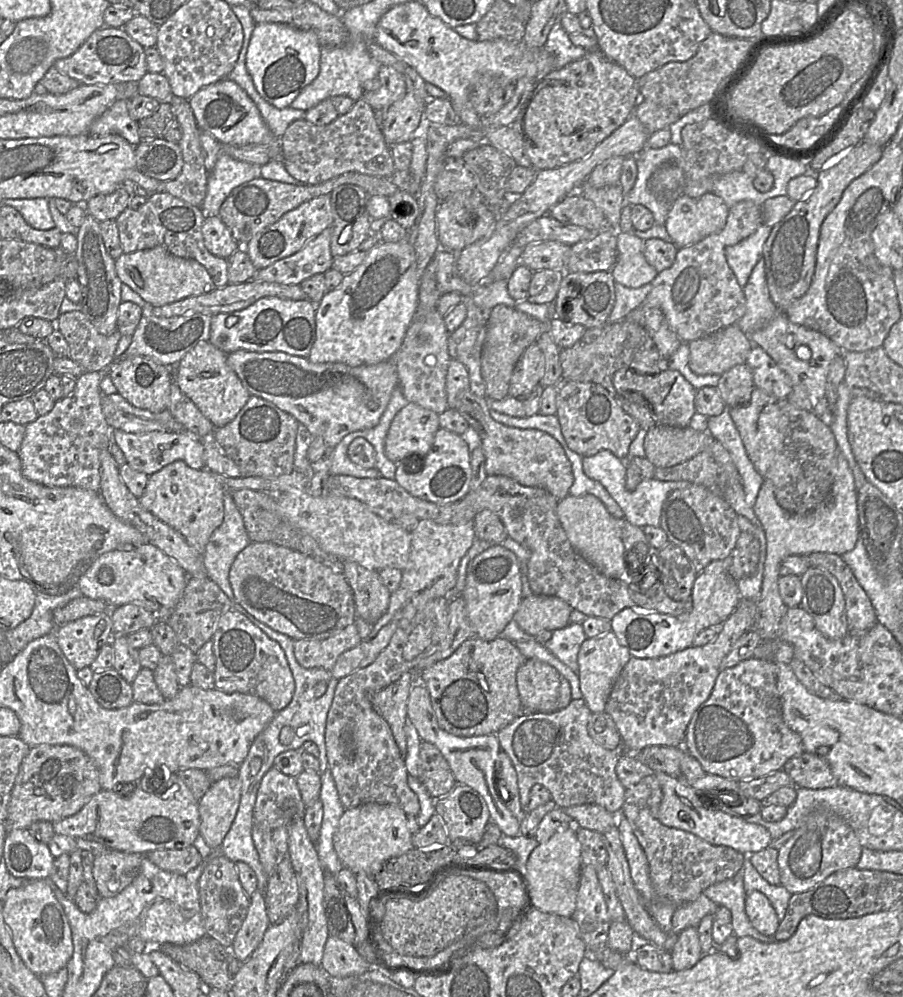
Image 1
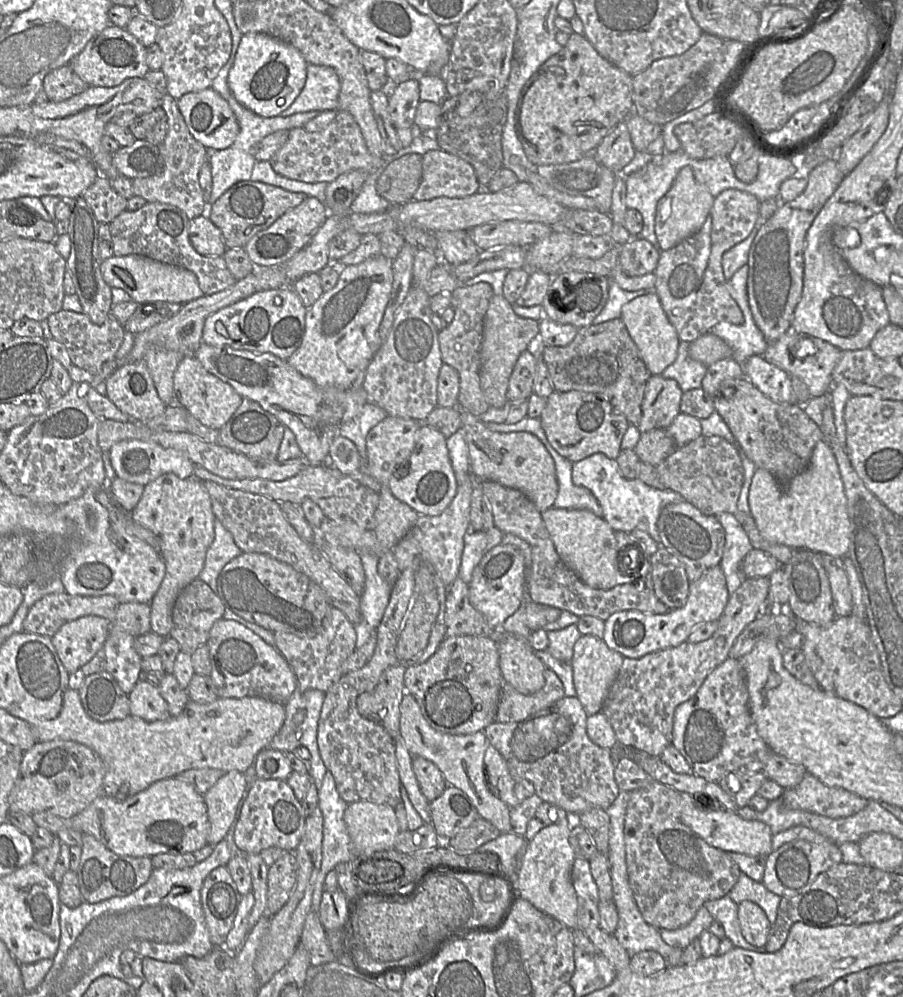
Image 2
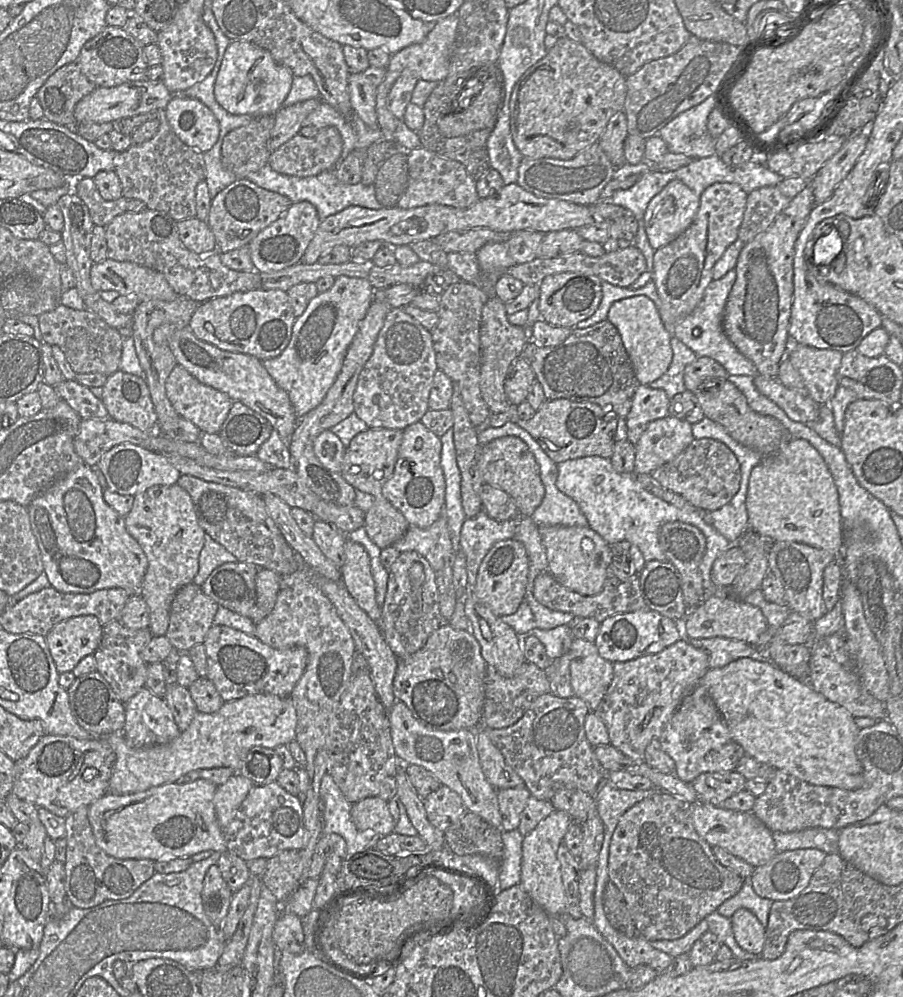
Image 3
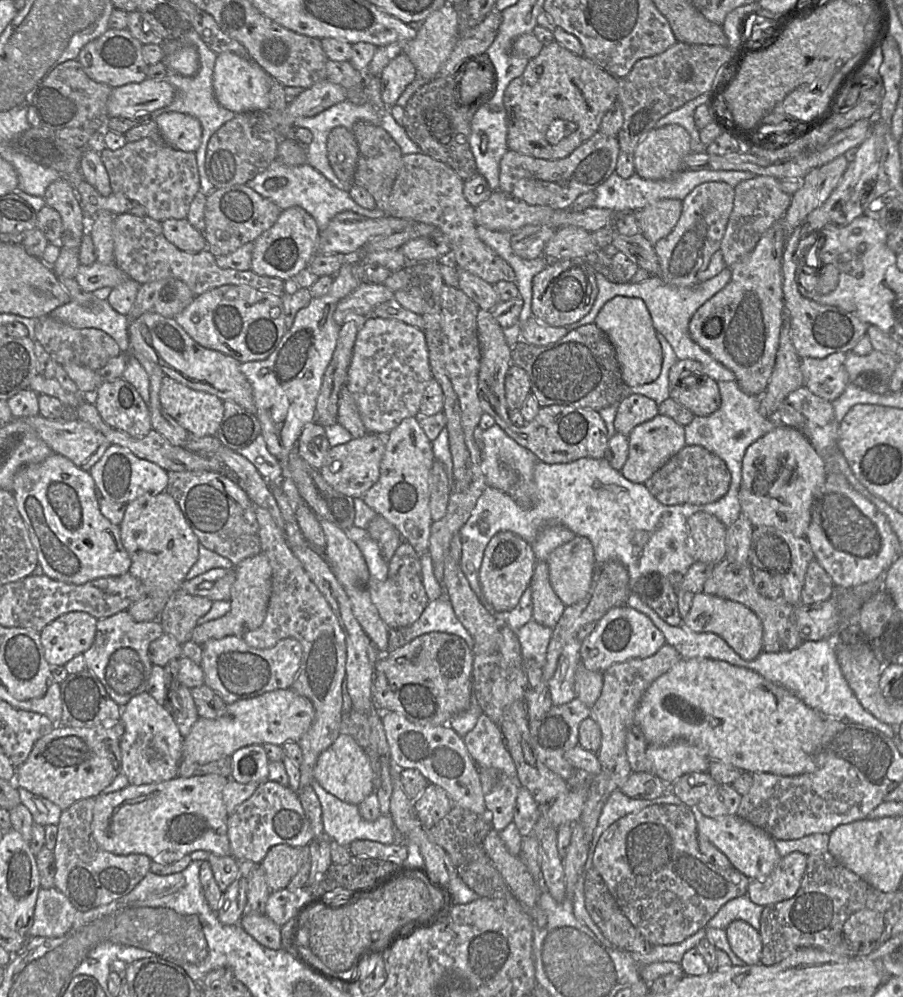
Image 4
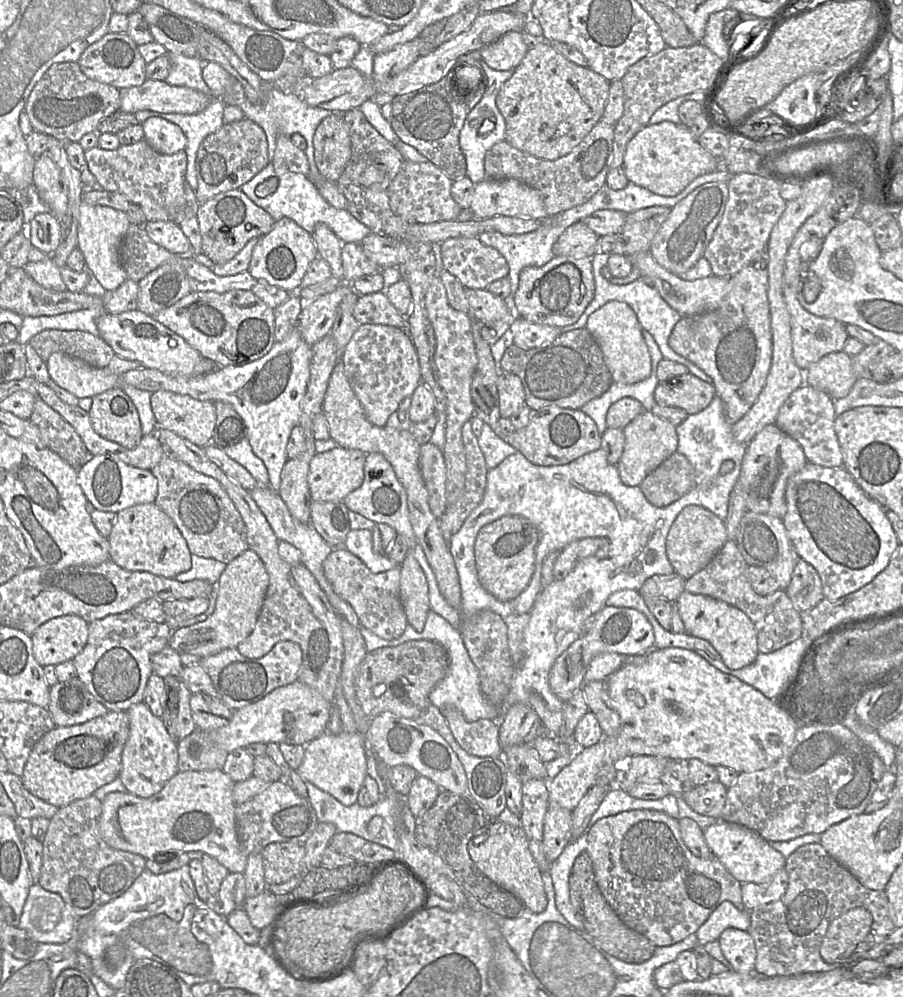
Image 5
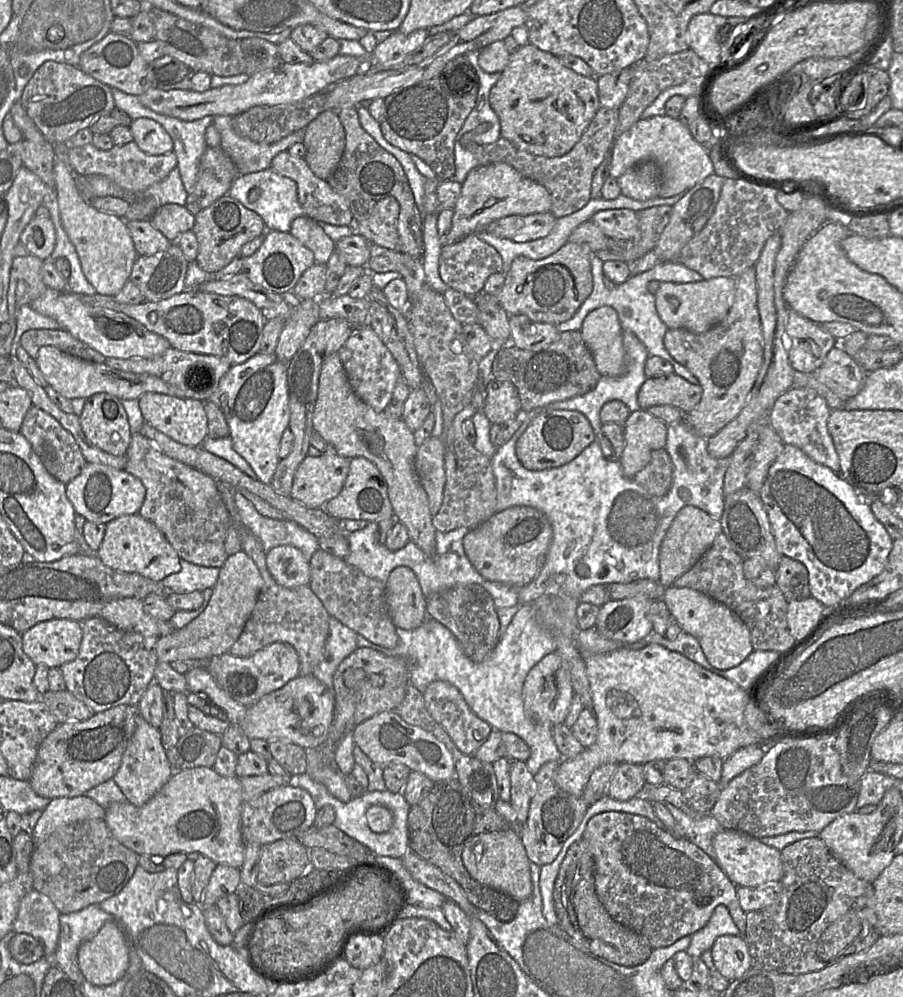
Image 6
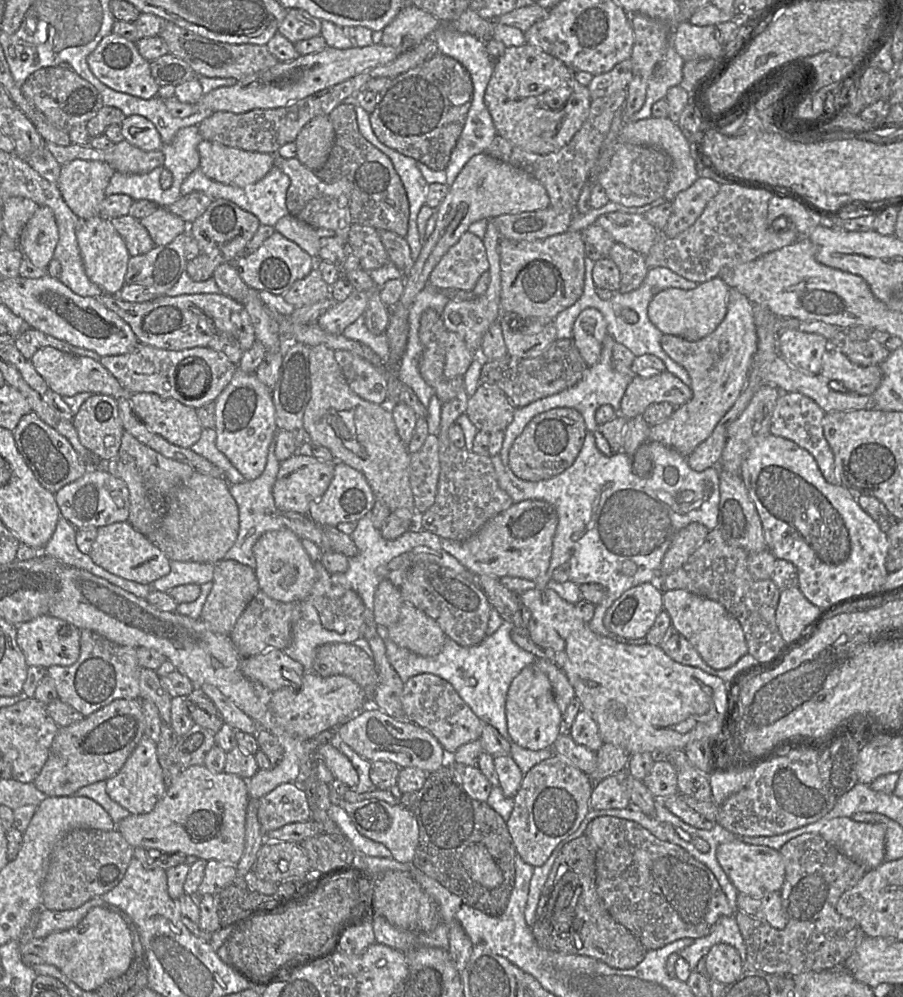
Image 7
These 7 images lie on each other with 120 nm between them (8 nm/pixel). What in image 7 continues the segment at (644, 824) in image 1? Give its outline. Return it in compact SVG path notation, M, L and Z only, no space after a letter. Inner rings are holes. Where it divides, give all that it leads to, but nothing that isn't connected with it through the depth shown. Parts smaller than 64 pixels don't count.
M602 816L591 821L584 834L595 852L596 887L600 899L610 916L633 934L646 950L655 950L682 938L707 936L721 916L735 916L707 866L680 846L659 840L640 824Z

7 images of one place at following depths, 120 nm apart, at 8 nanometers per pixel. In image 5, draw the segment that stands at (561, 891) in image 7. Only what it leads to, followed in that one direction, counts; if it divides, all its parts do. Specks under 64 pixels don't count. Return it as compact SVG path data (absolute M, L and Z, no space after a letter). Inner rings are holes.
M586 851L574 861L569 877L569 900L583 930L609 955L633 964L649 960L656 946L644 935L626 926L610 907L595 880L592 861Z

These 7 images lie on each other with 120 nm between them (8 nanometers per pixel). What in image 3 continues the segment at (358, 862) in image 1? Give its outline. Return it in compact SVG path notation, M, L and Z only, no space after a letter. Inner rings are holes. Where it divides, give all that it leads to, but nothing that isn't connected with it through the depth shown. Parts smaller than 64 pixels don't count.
M367 797L351 807L351 818L362 831L372 831L379 837L394 832L395 821L391 816L388 803L379 797Z

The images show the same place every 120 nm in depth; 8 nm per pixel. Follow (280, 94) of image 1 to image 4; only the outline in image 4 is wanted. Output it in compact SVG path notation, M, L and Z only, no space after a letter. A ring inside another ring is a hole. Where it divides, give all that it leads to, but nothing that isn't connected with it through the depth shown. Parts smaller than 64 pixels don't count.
M232 52L218 54L213 72L214 95L223 107L236 114L266 111L270 106L269 91L274 80L253 60L247 60Z

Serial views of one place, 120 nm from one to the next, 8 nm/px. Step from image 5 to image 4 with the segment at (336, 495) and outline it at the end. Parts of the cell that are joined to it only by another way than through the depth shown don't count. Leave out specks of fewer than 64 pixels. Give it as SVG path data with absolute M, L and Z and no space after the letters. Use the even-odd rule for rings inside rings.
M366 433L346 443L330 447L319 471L324 480L338 492L352 498L361 497L379 478L380 462L384 450L384 435Z

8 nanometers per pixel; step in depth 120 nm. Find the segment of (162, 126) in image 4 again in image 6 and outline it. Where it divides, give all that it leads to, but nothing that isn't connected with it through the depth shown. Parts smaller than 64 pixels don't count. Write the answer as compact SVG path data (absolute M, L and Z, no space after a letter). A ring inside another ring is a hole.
M149 118L132 120L130 131L133 141L149 155L173 152L173 140L167 131L156 121Z

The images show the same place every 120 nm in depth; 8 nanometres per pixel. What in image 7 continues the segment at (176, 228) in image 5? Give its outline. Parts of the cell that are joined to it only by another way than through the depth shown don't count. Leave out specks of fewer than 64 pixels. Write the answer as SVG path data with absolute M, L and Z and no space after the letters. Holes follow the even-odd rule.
M126 215L110 219L110 222L124 240L131 257L145 254L155 247L147 229L138 219Z

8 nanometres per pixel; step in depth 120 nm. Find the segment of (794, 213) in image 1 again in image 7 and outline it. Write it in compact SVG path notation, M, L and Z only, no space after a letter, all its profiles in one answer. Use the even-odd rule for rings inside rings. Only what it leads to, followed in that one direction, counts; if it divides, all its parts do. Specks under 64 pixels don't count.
M730 288L726 316L712 333L697 341L663 334L660 344L664 352L687 371L693 395L687 403L676 407L668 419L650 426L648 442L660 442L687 457L710 436L746 385L758 344L753 304L736 288Z

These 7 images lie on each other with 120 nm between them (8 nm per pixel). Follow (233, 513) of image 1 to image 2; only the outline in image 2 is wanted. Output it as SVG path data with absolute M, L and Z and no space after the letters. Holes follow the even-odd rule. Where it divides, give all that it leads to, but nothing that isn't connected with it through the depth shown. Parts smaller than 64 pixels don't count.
M216 519L214 539L206 552L204 567L198 579L205 582L216 592L217 578L221 570L227 563L242 553L243 551L235 544L232 534Z

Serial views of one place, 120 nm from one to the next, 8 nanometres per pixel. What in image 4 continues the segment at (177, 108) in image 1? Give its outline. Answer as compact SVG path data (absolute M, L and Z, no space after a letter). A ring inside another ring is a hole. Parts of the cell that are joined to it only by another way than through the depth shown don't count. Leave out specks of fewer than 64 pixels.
M158 131L139 141L127 142L117 150L105 148L99 155L107 170L112 193L123 194L140 203L154 220L185 219L193 199L201 190L195 153L175 149Z

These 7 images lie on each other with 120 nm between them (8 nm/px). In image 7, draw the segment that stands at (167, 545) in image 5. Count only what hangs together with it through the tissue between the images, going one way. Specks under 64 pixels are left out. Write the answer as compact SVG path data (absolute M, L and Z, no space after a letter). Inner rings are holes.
M128 521L98 528L89 556L96 565L107 572L144 585L152 585L154 581L170 572L171 561L167 556Z

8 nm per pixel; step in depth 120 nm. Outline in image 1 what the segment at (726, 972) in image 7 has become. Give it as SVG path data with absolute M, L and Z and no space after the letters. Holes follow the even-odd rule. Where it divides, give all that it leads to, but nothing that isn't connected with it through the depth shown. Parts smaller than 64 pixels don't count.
M760 891L746 893L745 912L753 925L760 933L773 936L780 923L776 911L769 899Z

